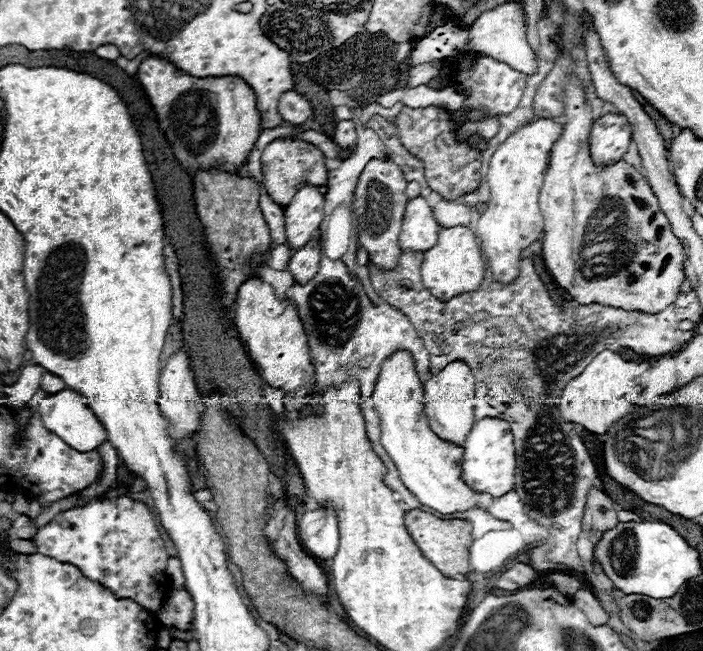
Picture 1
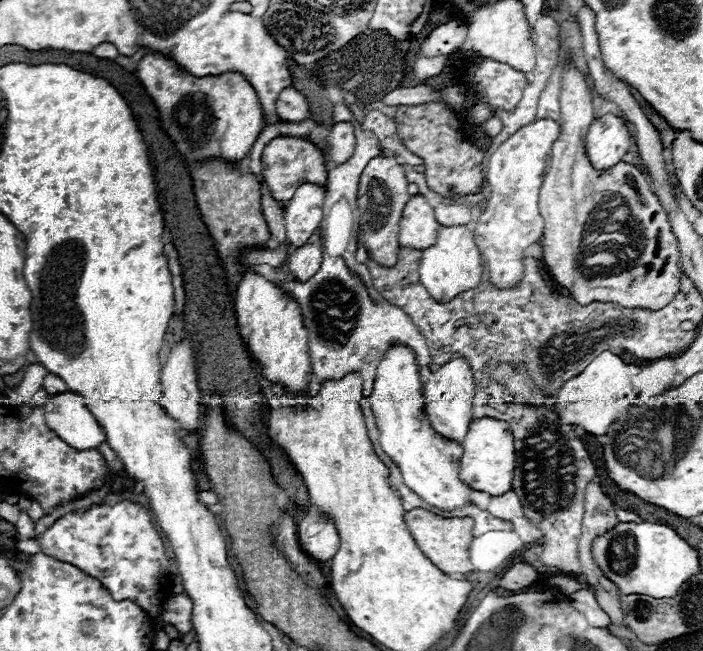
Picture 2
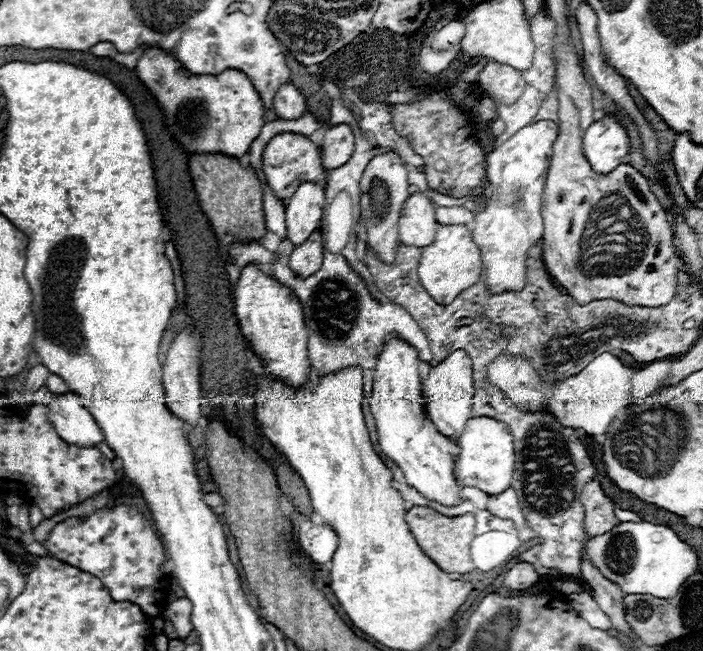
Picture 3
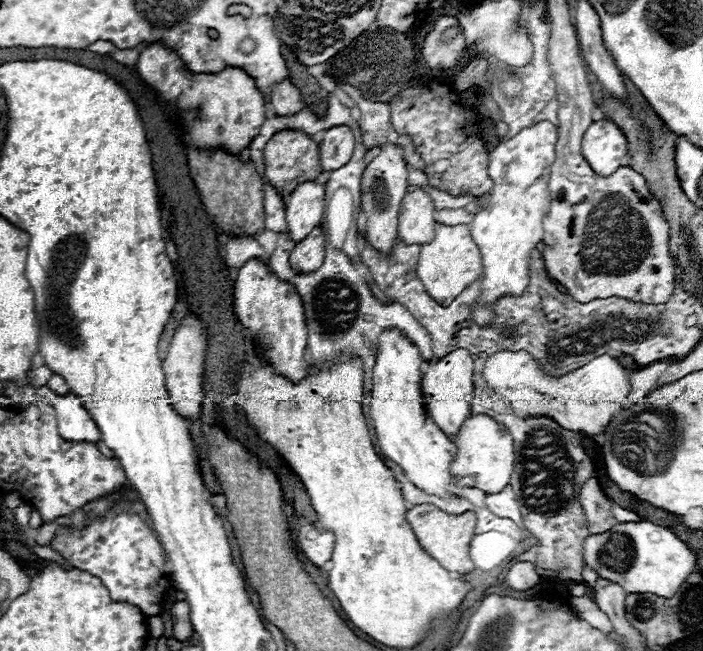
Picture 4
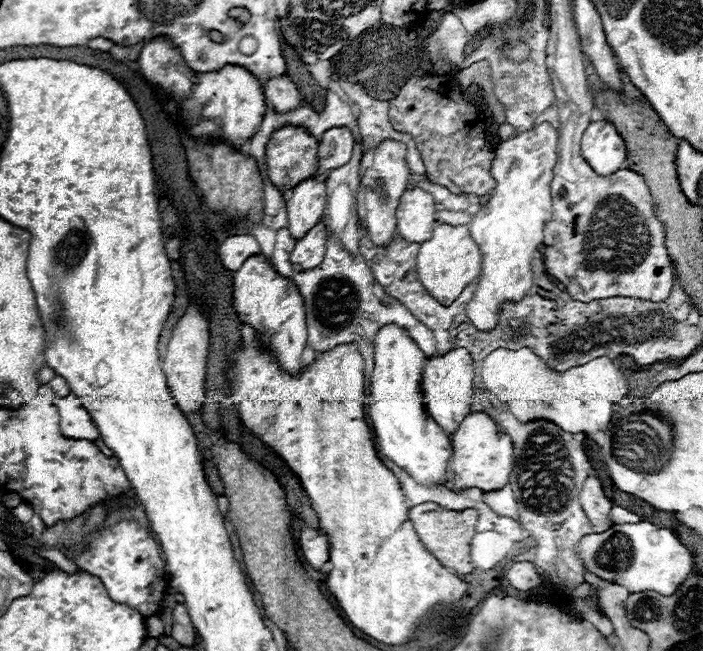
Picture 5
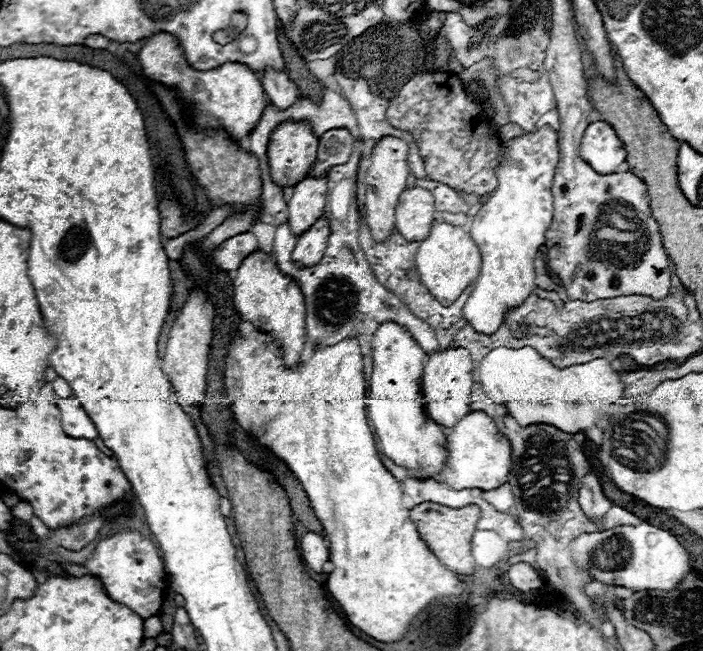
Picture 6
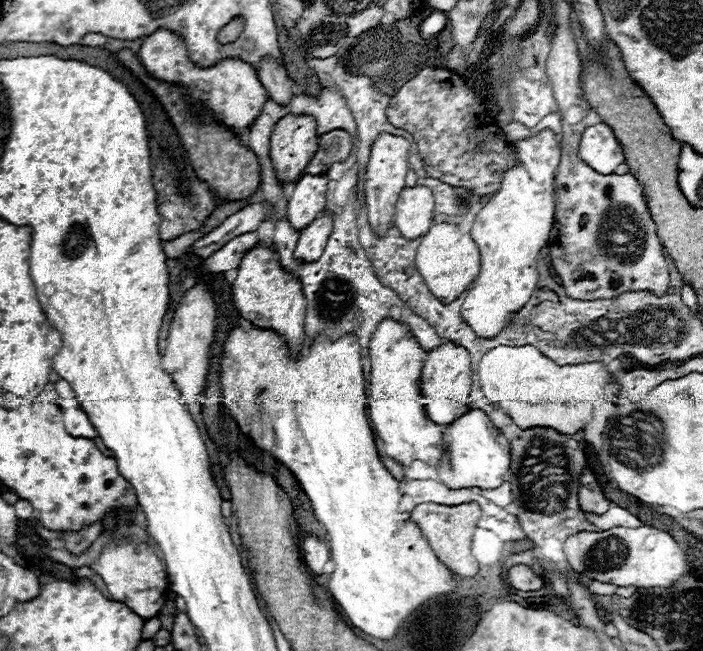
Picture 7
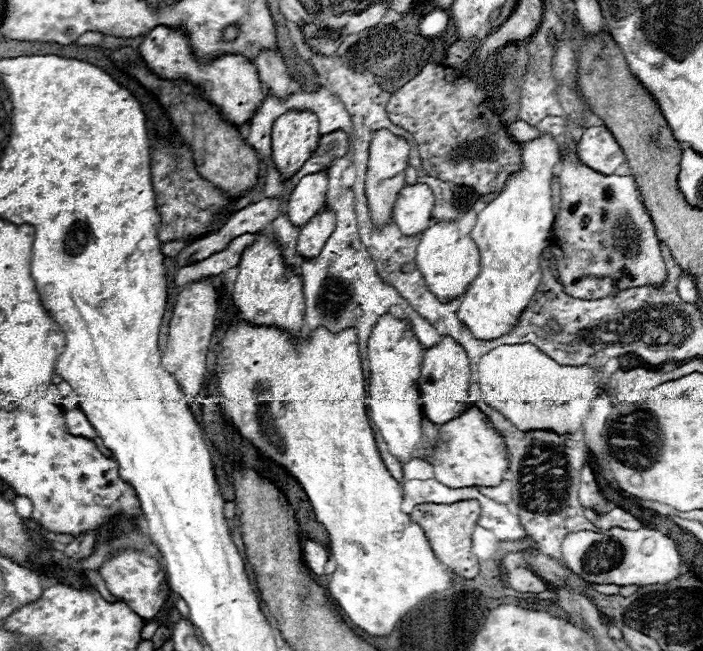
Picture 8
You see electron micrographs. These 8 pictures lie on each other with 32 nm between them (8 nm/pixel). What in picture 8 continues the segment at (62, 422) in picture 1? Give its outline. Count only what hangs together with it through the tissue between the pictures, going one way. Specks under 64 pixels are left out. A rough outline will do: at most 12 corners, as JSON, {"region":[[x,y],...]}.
{"region":[[64,408],[66,428],[72,436],[90,440],[98,436],[80,408]]}

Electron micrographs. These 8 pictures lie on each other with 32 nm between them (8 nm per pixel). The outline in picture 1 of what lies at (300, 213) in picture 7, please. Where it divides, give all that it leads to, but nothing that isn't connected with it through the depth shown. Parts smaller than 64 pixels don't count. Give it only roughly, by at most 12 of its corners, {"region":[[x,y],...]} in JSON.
{"region":[[304,186],[284,208],[286,244],[296,252],[320,230],[324,194]]}

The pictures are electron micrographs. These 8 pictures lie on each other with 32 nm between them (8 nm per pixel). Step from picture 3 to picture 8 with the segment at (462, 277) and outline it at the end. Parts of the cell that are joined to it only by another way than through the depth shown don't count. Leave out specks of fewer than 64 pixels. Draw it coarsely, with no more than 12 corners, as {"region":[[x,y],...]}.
{"region":[[456,222],[422,234],[416,264],[446,304],[478,276],[480,252]]}

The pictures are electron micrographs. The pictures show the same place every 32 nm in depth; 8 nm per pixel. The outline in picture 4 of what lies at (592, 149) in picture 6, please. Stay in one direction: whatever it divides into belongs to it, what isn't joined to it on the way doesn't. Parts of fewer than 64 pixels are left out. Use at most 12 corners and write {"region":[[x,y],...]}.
{"region":[[608,118],[592,122],[582,156],[600,176],[628,154],[624,132]]}

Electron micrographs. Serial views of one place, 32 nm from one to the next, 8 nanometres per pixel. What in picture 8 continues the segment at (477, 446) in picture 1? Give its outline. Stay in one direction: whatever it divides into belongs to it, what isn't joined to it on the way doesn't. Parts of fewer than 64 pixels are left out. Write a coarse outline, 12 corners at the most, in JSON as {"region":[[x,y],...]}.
{"region":[[478,408],[440,426],[434,476],[498,486],[504,436]]}

